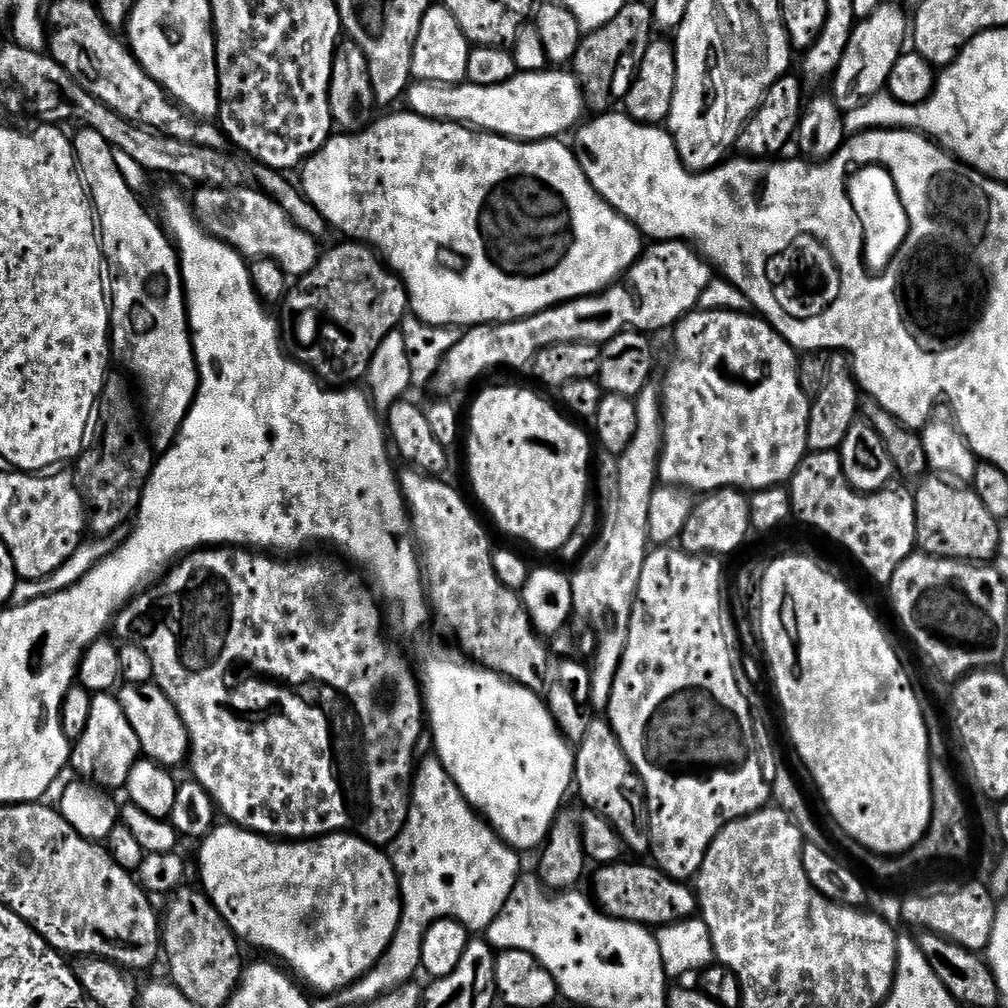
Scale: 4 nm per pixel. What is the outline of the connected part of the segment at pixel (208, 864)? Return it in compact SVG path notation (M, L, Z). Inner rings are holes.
M222 824L213 827L199 841L199 883L237 940L245 945L253 944L264 952L273 952L278 959L285 960L316 994L331 994L348 988L386 954L400 925L402 904L400 877L396 875L391 855L383 847L363 840L351 830L310 840L281 842L250 832L239 824ZM268 868L273 868L284 880L268 880Z

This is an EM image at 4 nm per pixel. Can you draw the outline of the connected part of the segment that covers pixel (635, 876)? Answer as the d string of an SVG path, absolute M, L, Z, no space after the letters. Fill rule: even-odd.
M652 862L628 863L606 864L595 869L596 877L592 880L590 892L601 912L614 919L643 924L652 930L697 915L696 890L691 883L670 878Z

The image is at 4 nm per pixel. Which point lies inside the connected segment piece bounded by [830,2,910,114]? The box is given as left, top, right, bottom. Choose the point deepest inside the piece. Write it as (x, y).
(877, 42)

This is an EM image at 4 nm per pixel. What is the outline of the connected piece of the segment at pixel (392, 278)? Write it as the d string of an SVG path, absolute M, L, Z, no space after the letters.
M340 242L344 244L336 244L332 249L325 251L320 257L320 261L314 266L314 270L310 270L310 274L299 277L287 290L287 295L282 301L282 307L278 312L278 323L280 326L280 334L284 341L284 347L288 349L288 355L293 356L307 368L312 369L321 381L327 382L332 386L352 386L357 382L363 381L368 375L368 367L371 359L374 358L375 351L382 345L383 339L391 332L397 331L401 327L404 317L409 315L410 305L408 302L408 291L404 288L404 281L387 267L379 255L367 244L359 242Z

